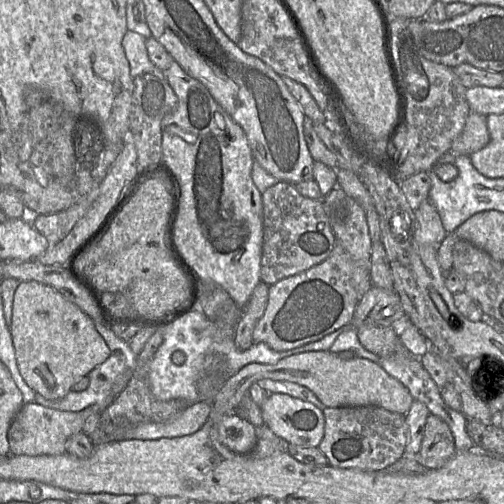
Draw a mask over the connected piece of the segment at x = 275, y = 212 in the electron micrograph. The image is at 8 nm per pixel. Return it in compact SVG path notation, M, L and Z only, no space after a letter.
M280 182L262 193L263 246L260 281L269 286L323 262L335 246L335 235L322 200L302 196L294 185Z

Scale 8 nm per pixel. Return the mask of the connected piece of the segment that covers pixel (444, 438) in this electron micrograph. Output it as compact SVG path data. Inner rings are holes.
M429 414L415 460L427 469L438 469L443 467L455 453L454 437L448 425L438 416Z

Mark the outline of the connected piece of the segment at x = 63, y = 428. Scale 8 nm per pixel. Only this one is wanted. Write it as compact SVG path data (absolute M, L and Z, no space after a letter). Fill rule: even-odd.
M37 402L24 403L14 417L9 431L10 455L59 455L66 452L66 442L74 434L82 432L90 415L101 414L108 406L95 404L79 412L48 408Z

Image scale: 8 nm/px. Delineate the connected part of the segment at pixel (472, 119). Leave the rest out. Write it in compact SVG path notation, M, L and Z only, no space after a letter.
M470 112L462 132L454 140L449 152L456 156L470 156L486 147L489 141L490 133L487 127L487 117Z

